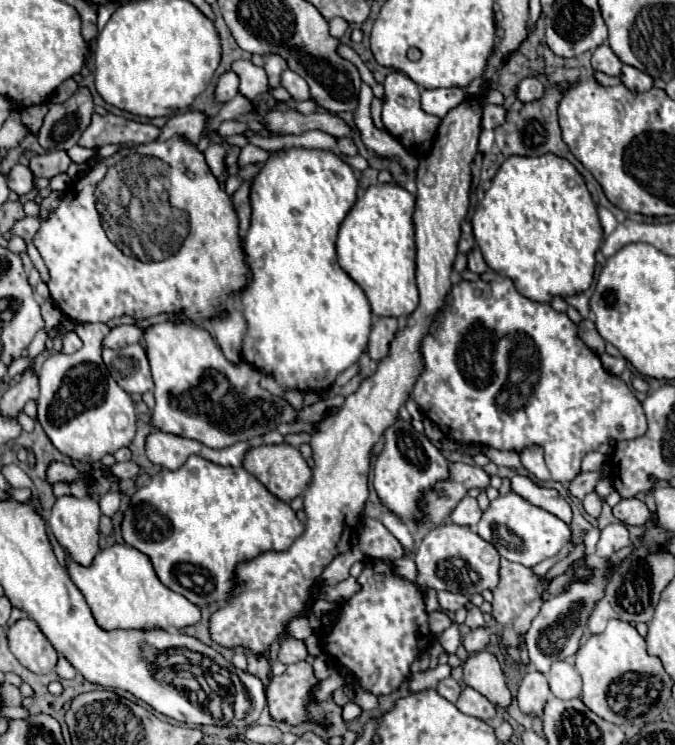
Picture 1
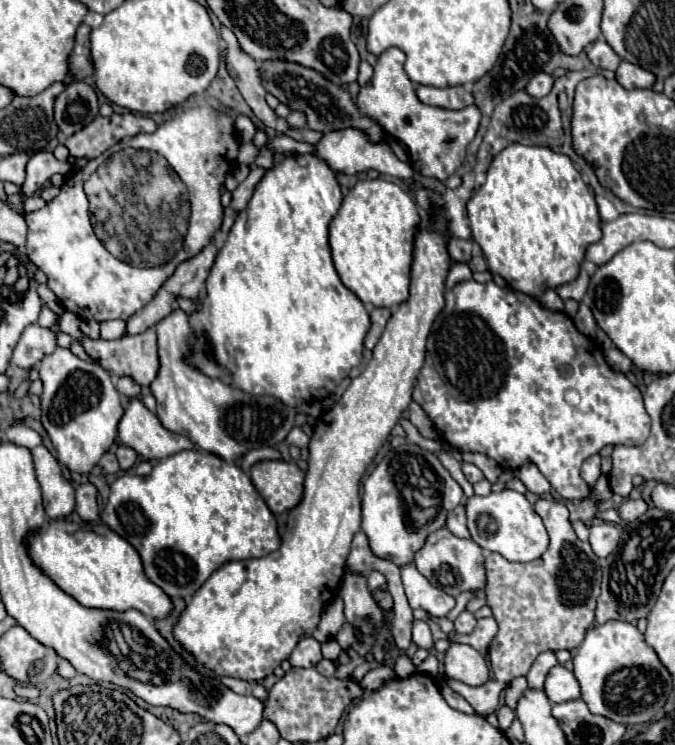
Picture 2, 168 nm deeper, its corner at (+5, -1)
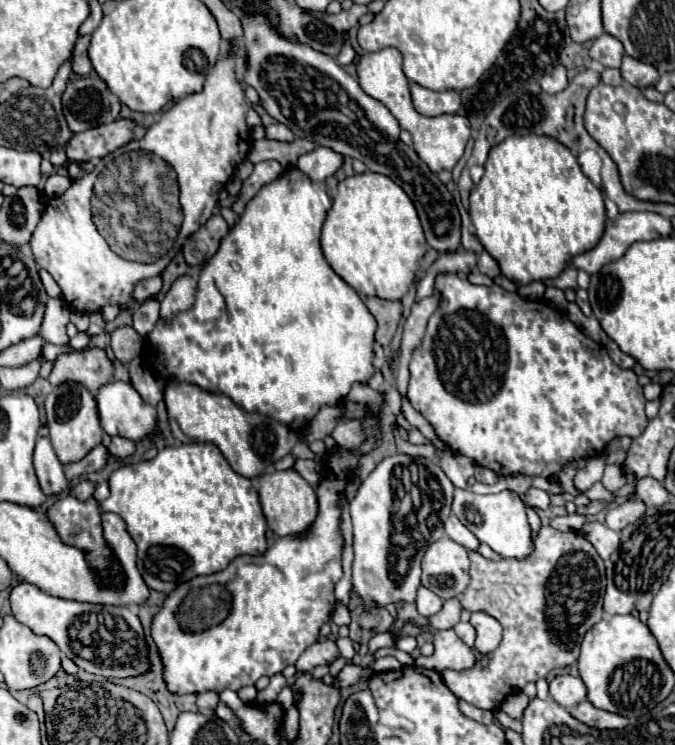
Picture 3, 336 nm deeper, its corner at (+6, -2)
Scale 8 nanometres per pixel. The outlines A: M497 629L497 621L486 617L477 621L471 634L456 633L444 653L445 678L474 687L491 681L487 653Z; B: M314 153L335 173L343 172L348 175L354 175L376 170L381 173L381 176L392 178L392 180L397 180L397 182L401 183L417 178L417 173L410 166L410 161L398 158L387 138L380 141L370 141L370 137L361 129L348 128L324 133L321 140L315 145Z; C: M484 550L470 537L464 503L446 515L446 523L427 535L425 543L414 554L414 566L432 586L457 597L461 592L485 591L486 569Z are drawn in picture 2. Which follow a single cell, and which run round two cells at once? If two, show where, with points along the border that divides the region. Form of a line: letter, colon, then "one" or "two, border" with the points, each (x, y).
A: two, border (453, 641), (471, 645), (486, 656)
B: one
C: two, border (445, 525), (452, 533), (459, 537), (470, 537)

